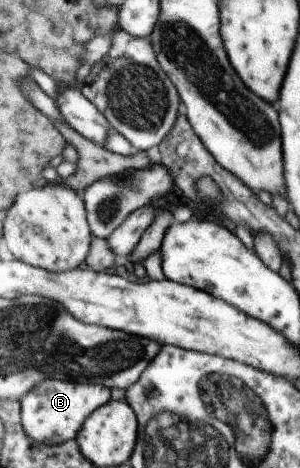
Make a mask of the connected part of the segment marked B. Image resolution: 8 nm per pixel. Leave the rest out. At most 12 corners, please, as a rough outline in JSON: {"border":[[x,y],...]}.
{"border":[[45,379],[20,401],[34,442],[75,439],[110,400],[98,383]]}

